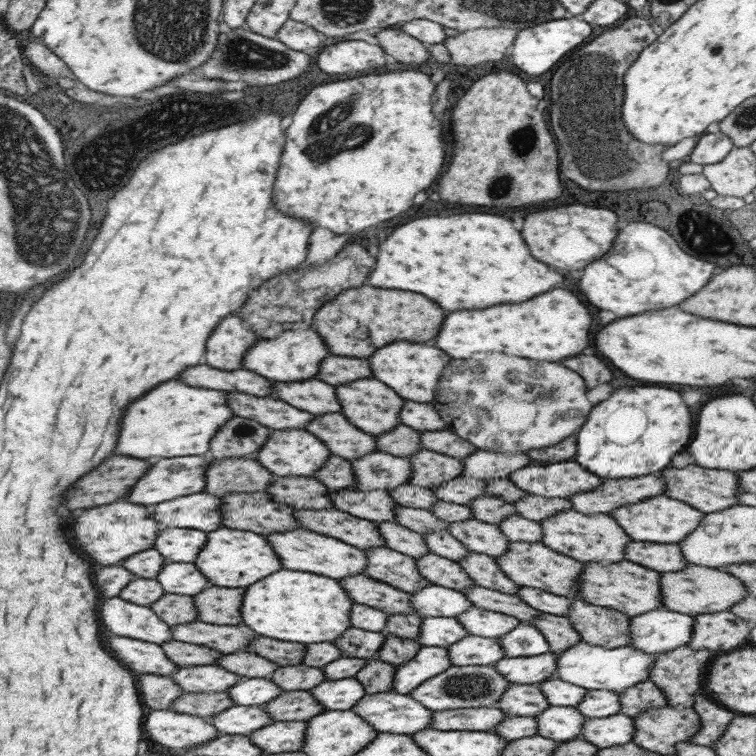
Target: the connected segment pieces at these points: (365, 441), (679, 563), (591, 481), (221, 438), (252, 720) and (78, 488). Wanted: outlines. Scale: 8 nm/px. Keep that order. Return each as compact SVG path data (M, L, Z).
M341 412L314 415L303 429L318 438L330 455L347 461L361 459L377 448L375 436L355 428Z
M629 542L625 548L625 560L639 566L647 566L655 572L677 572L687 562L679 554L677 544L651 544L651 542Z
M573 460L555 464L530 461L525 467L511 472L507 479L527 494L543 498L569 498L601 484L601 478L583 470Z
M231 417L225 426L211 438L212 459L250 458L272 433L271 429L254 420Z
M237 706L226 708L223 712L210 716L211 723L223 735L246 735L259 730L272 722L272 718L261 706Z
M109 456L105 462L101 462L101 466L97 466L89 474L85 474L81 480L77 480L73 484L71 490L67 490L65 506L69 510L73 510L73 508L93 508L93 506L111 504L115 500L121 500L121 498L127 496L127 492L131 490L131 486L147 472L147 466L149 464L145 460L139 460L139 458Z

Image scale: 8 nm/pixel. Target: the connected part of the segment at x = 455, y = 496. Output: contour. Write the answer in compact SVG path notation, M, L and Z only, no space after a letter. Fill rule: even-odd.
M456 476L439 486L431 488L434 495L443 502L467 505L472 498L484 495L485 480Z

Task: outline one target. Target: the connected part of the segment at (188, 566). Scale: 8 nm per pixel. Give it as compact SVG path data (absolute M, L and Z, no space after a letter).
M165 562L155 580L165 593L193 596L209 586L207 579L193 563Z

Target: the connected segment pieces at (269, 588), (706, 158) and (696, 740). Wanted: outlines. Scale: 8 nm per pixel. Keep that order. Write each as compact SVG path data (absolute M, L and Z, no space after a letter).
M282 568L250 584L244 594L240 607L243 624L267 638L301 642L301 645L331 643L351 624L353 603L349 602L342 586L326 576Z
M721 131L704 133L689 154L691 162L695 164L715 164L719 162L734 145Z
M695 693L693 700L692 709L699 717L700 727L697 734L694 734L688 742L697 746L711 747L725 732L731 719L740 714L724 708L700 693Z

